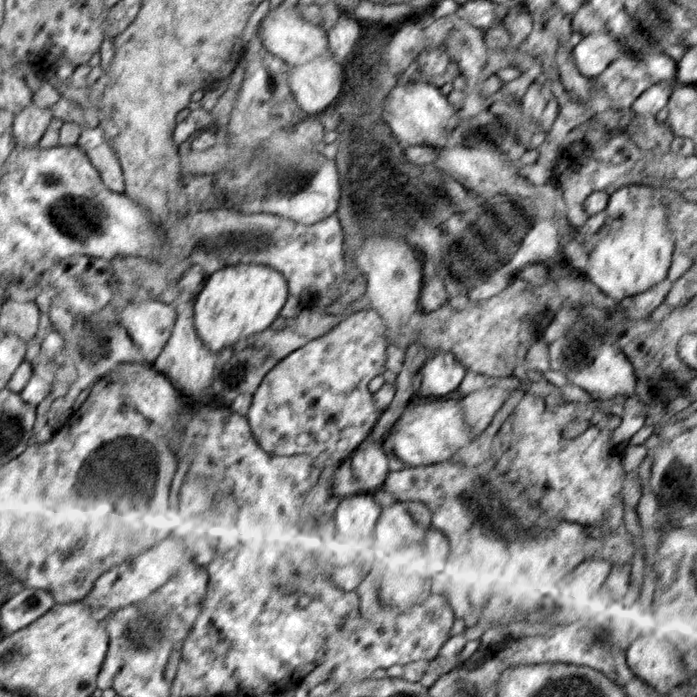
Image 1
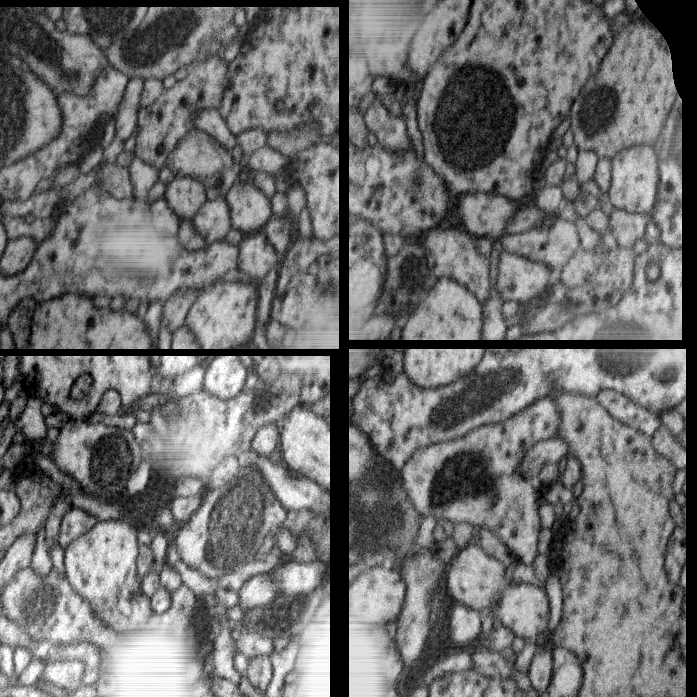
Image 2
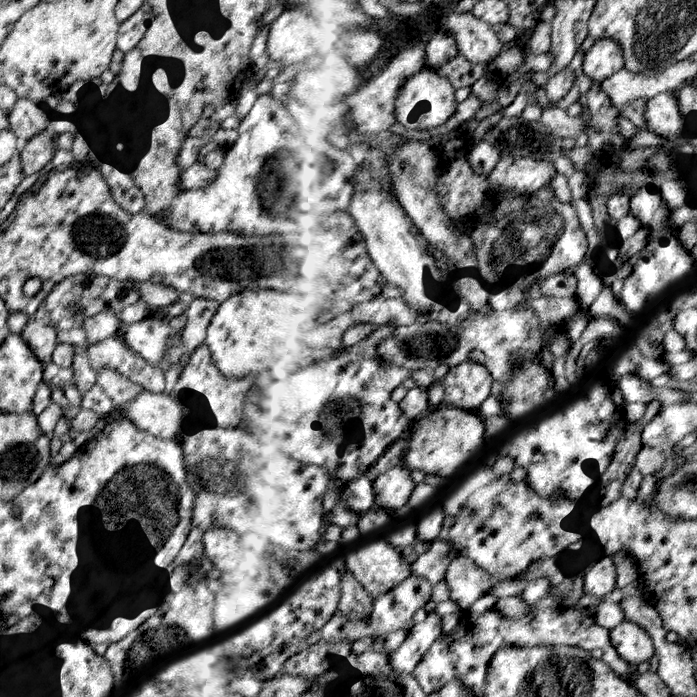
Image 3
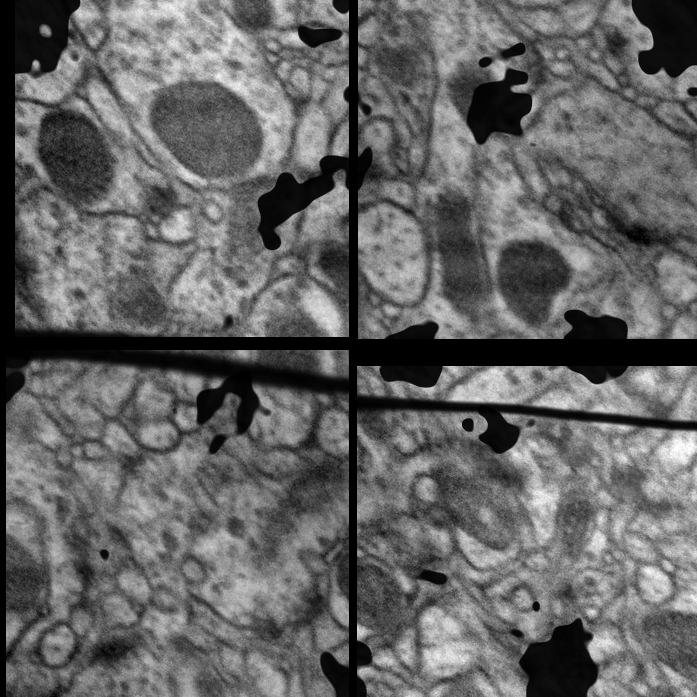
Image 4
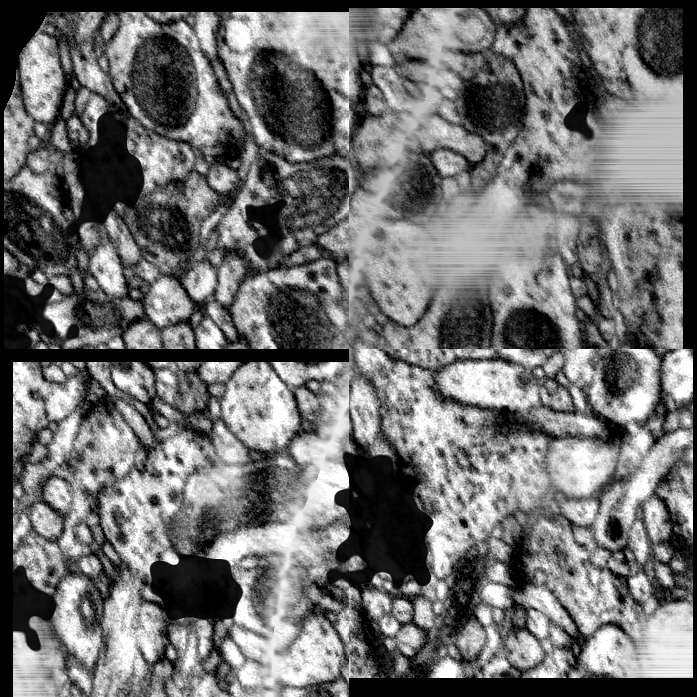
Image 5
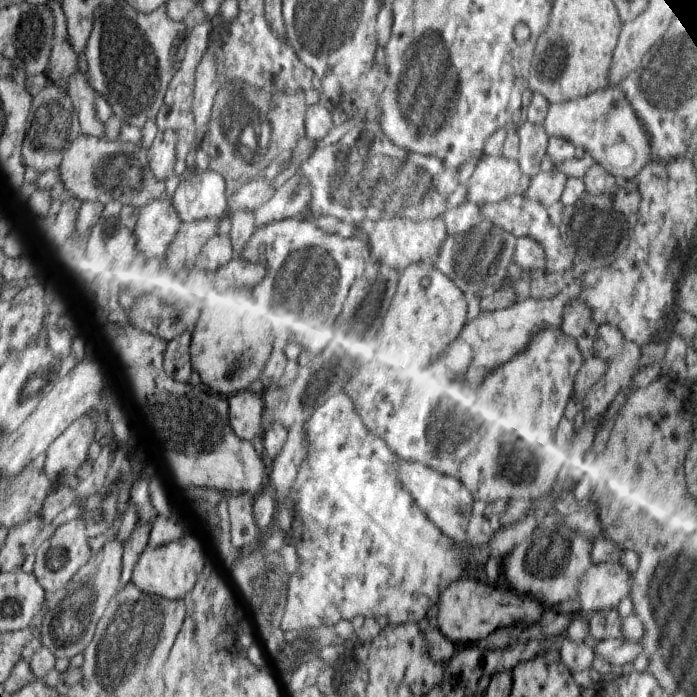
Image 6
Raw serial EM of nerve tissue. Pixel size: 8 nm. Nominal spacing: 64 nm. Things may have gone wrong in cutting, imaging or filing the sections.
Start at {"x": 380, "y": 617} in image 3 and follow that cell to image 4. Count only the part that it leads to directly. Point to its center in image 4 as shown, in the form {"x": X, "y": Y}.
{"x": 90, "y": 425}

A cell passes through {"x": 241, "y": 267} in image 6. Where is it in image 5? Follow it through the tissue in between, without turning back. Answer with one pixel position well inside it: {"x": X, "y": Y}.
{"x": 212, "y": 369}

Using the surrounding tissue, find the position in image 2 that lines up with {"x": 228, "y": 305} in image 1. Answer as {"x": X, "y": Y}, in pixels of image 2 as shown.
{"x": 450, "y": 328}

